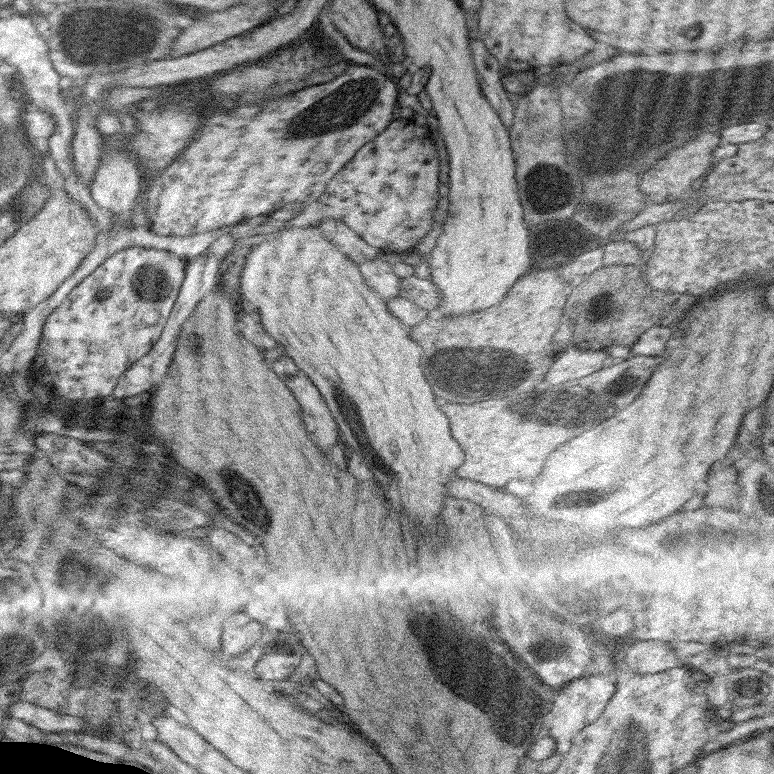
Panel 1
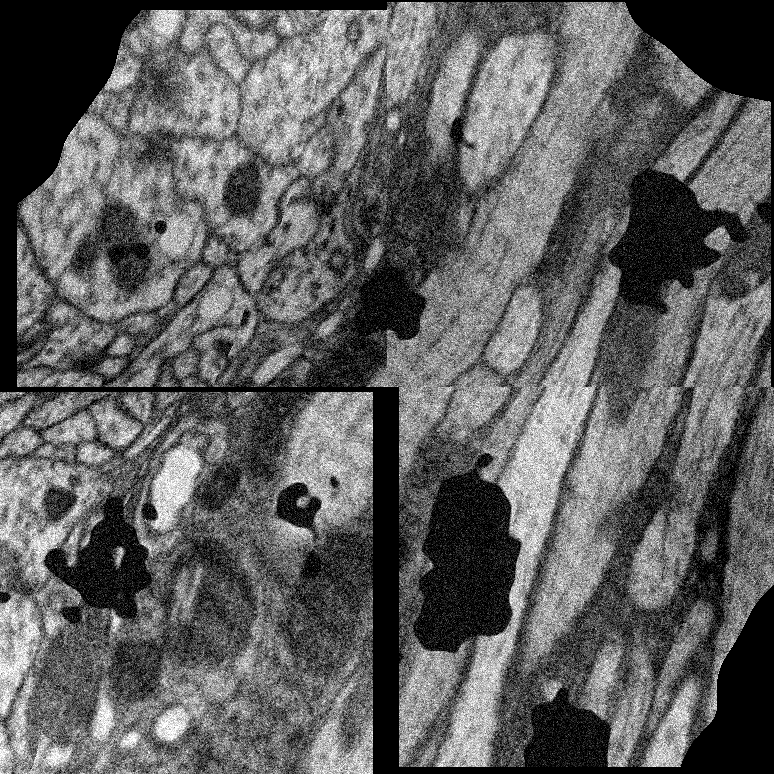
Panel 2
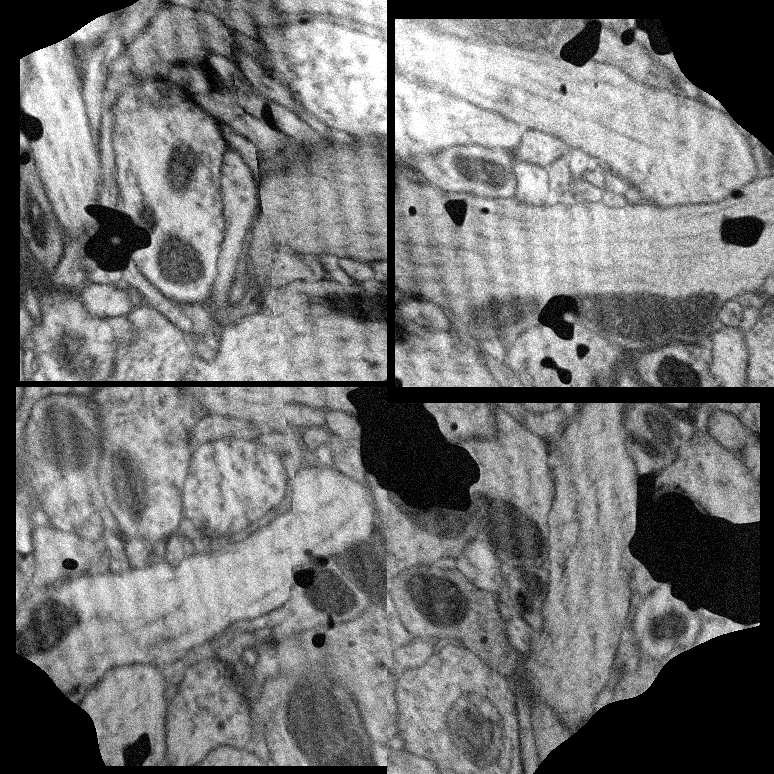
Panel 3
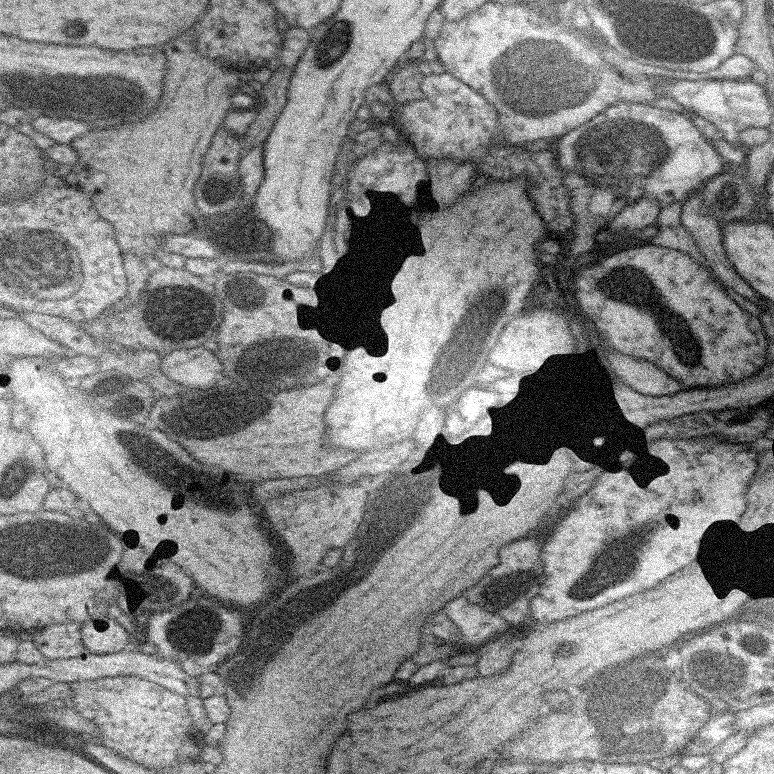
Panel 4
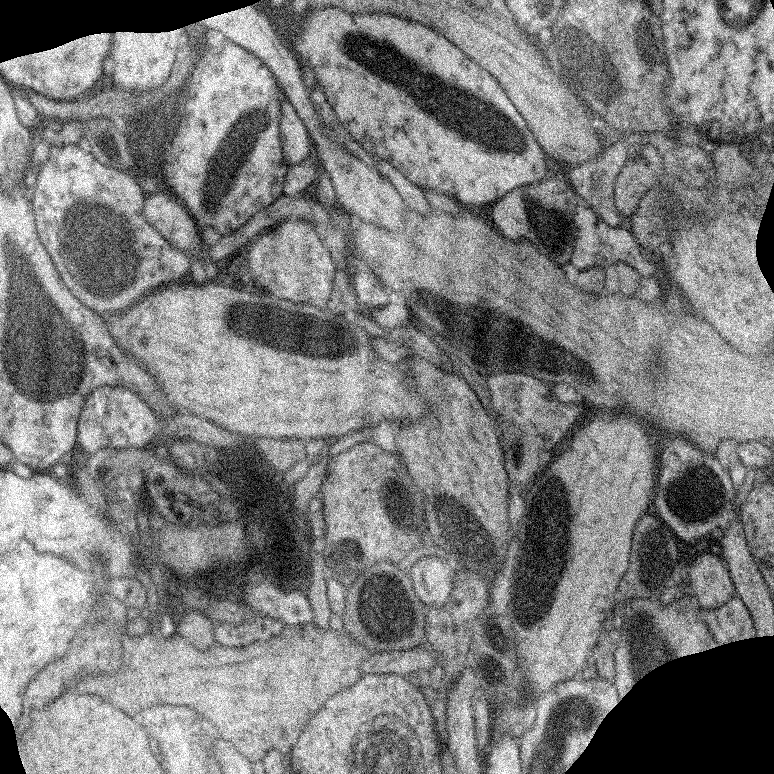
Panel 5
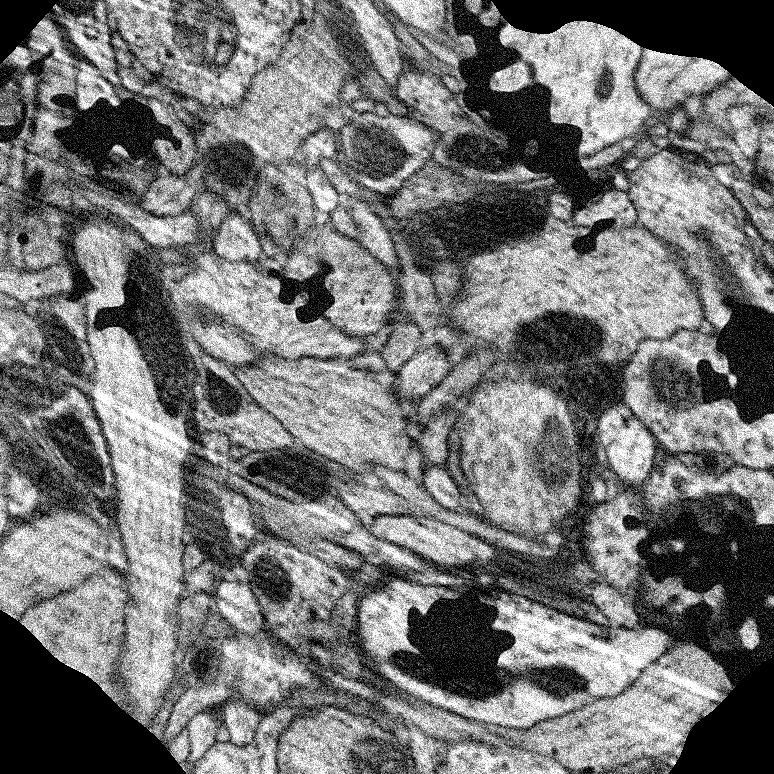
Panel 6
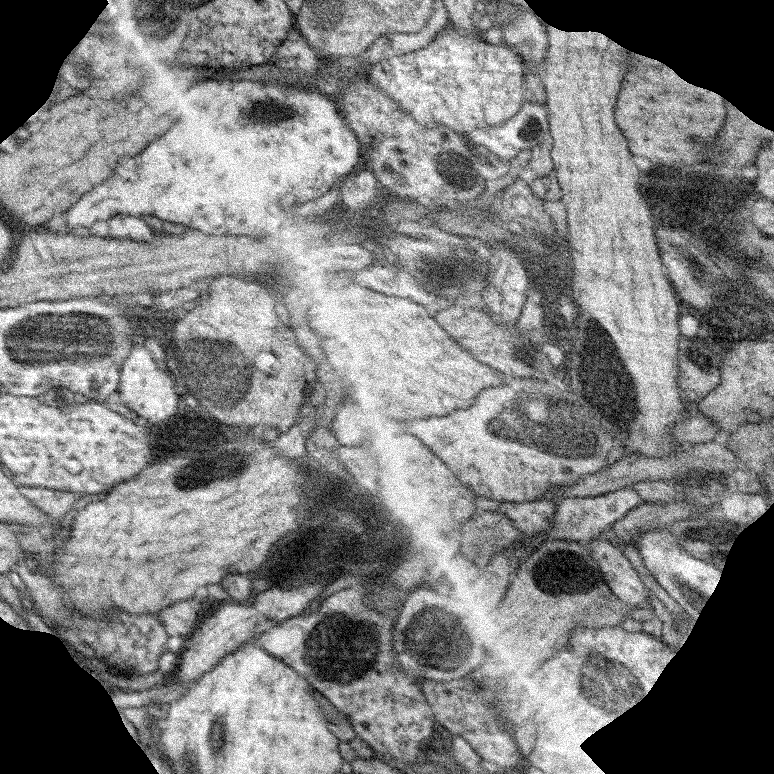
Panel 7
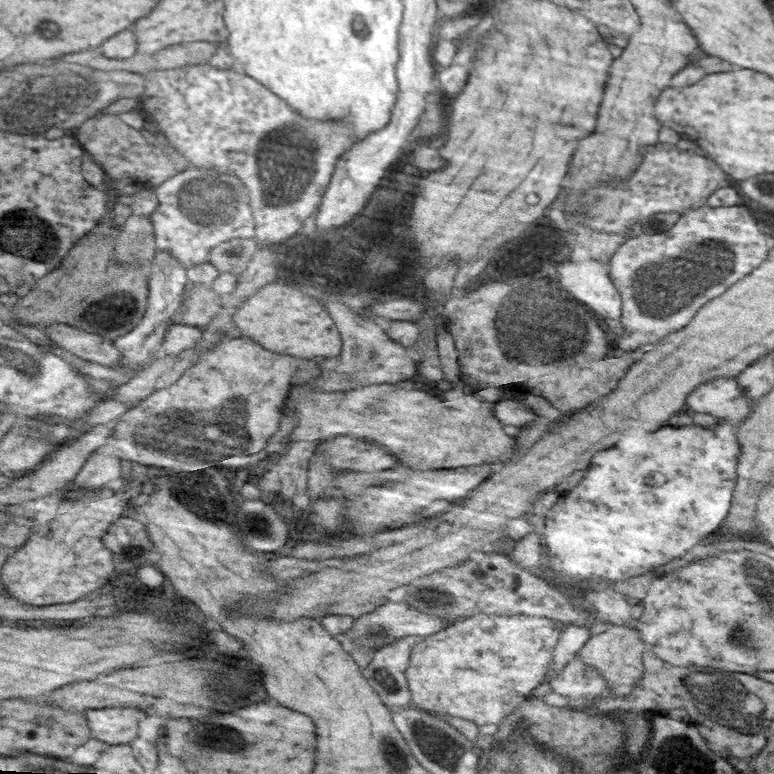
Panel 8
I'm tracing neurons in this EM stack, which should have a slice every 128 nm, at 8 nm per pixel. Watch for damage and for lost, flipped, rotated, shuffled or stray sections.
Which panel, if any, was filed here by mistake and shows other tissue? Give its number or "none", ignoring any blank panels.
2

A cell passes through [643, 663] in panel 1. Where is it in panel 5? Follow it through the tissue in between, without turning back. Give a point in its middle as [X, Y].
[711, 580]

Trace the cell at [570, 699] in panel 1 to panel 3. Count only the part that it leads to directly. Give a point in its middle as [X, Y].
[727, 365]

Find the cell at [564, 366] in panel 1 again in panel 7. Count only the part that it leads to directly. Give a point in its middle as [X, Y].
[531, 517]

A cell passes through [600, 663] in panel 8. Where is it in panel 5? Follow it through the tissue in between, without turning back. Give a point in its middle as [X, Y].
[608, 46]

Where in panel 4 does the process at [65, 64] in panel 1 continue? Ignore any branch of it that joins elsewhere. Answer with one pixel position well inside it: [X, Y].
[665, 34]

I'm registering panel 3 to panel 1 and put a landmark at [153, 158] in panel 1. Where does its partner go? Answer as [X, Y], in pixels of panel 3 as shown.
[88, 342]

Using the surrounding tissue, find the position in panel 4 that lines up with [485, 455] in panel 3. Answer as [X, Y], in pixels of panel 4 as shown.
[289, 437]

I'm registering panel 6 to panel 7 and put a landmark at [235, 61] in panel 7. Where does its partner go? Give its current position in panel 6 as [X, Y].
[486, 733]

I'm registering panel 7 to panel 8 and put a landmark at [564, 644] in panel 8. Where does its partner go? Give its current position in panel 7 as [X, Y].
[367, 68]

